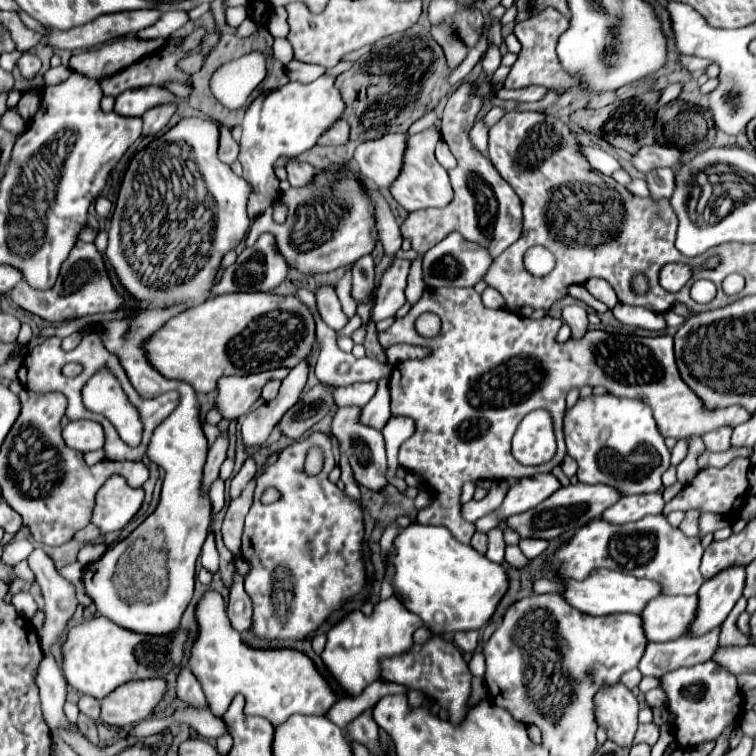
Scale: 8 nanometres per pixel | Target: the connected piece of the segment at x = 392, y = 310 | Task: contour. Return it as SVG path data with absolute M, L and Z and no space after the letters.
M396 258L392 266L384 272L380 286L376 290L376 304L372 310L374 322L386 320L390 316L396 316L396 312L402 308L404 290L406 290L406 278L410 272L410 260Z

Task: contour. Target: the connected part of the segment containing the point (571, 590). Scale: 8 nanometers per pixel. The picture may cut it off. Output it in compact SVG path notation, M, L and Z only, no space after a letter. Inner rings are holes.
M600 570L596 574L590 574L582 582L564 580L566 592L562 594L572 606L578 610L584 610L586 614L606 616L606 614L642 614L646 604L658 596L662 596L662 584L646 578L634 578L628 574L620 574L616 570Z

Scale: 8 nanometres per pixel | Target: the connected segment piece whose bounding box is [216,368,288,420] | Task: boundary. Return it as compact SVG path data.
M268 370L248 376L224 376L218 382L216 406L220 408L226 420L238 420L242 414L248 414L250 406L260 398L260 392L268 380L284 380L288 370Z

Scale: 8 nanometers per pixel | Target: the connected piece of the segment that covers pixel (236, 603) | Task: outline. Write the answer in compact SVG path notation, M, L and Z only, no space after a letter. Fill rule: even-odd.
M234 574L234 582L230 586L228 618L232 622L232 628L238 632L244 632L244 630L248 630L248 626L252 626L252 602L242 586L240 574Z

